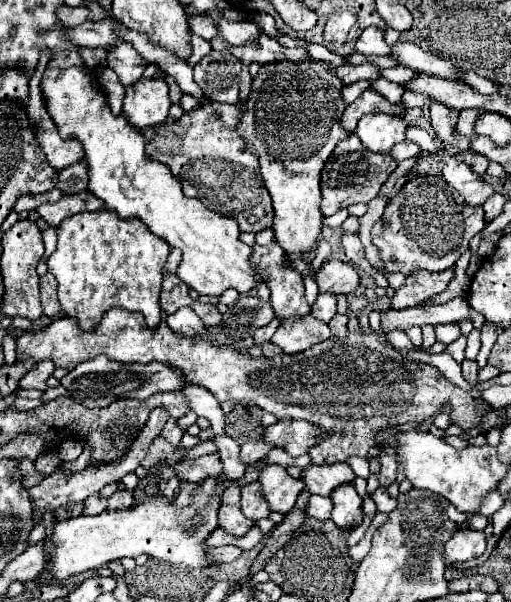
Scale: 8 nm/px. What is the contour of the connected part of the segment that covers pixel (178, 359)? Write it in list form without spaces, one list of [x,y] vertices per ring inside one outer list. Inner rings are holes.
[[[111,308],[111,310],[105,312],[105,316],[103,316],[103,320],[101,320],[101,326],[97,326],[97,330],[93,330],[93,332],[85,332],[85,336],[83,336],[83,330],[77,326],[77,322],[75,322],[73,318],[67,318],[67,316],[65,316],[65,318],[53,320],[53,322],[51,322],[47,328],[43,328],[43,330],[37,330],[37,332],[27,330],[27,332],[23,332],[23,334],[17,338],[17,360],[21,360],[21,362],[23,362],[23,360],[29,360],[29,358],[33,358],[35,362],[41,362],[41,360],[53,360],[55,366],[61,366],[61,368],[65,368],[65,370],[73,370],[77,364],[87,362],[87,360],[93,360],[93,358],[99,356],[99,354],[105,354],[107,358],[117,360],[117,362],[141,362],[141,364],[149,364],[149,362],[153,362],[153,360],[155,360],[155,362],[167,362],[169,366],[179,368],[181,374],[183,374],[187,380],[191,380],[193,384],[207,388],[207,390],[209,390],[219,402],[225,402],[225,400],[231,400],[231,402],[253,402],[253,404],[261,406],[261,410],[275,414],[279,420],[291,418],[291,420],[307,420],[307,422],[311,422],[313,426],[321,428],[321,434],[315,438],[317,444],[311,446],[309,452],[307,452],[309,458],[311,458],[311,464],[335,464],[335,462],[347,462],[347,460],[353,458],[353,456],[369,458],[367,452],[369,452],[369,448],[377,446],[375,438],[377,438],[379,432],[383,432],[383,430],[387,430],[387,428],[395,428],[395,426],[405,424],[405,422],[423,422],[423,420],[427,420],[429,416],[435,416],[435,414],[439,412],[439,406],[445,406],[447,402],[449,402],[449,406],[451,406],[451,410],[449,410],[449,420],[451,420],[451,424],[457,424],[461,430],[481,428],[481,422],[483,422],[483,420],[487,418],[487,414],[489,414],[489,412],[481,412],[481,410],[477,408],[477,404],[475,404],[475,398],[473,398],[469,392],[461,390],[459,386],[451,384],[451,382],[449,382],[449,380],[447,380],[447,378],[445,378],[435,366],[429,366],[429,364],[423,364],[423,362],[415,362],[415,360],[403,358],[403,356],[401,356],[391,344],[383,344],[383,342],[377,338],[375,330],[371,330],[371,332],[365,332],[365,330],[349,332],[343,340],[337,338],[337,336],[333,336],[333,338],[329,338],[329,340],[325,340],[325,342],[319,342],[317,346],[311,346],[311,348],[305,350],[305,352],[299,352],[299,354],[279,354],[279,356],[275,356],[275,358],[265,358],[265,356],[261,356],[261,358],[253,358],[253,356],[249,356],[249,354],[241,354],[241,352],[237,352],[237,350],[231,348],[231,346],[215,346],[215,344],[203,340],[201,336],[197,336],[197,338],[181,338],[181,336],[177,336],[177,334],[175,334],[165,322],[161,322],[159,330],[151,332],[151,330],[147,328],[147,324],[145,324],[141,312],[129,312],[129,310],[123,310],[123,308]]]

